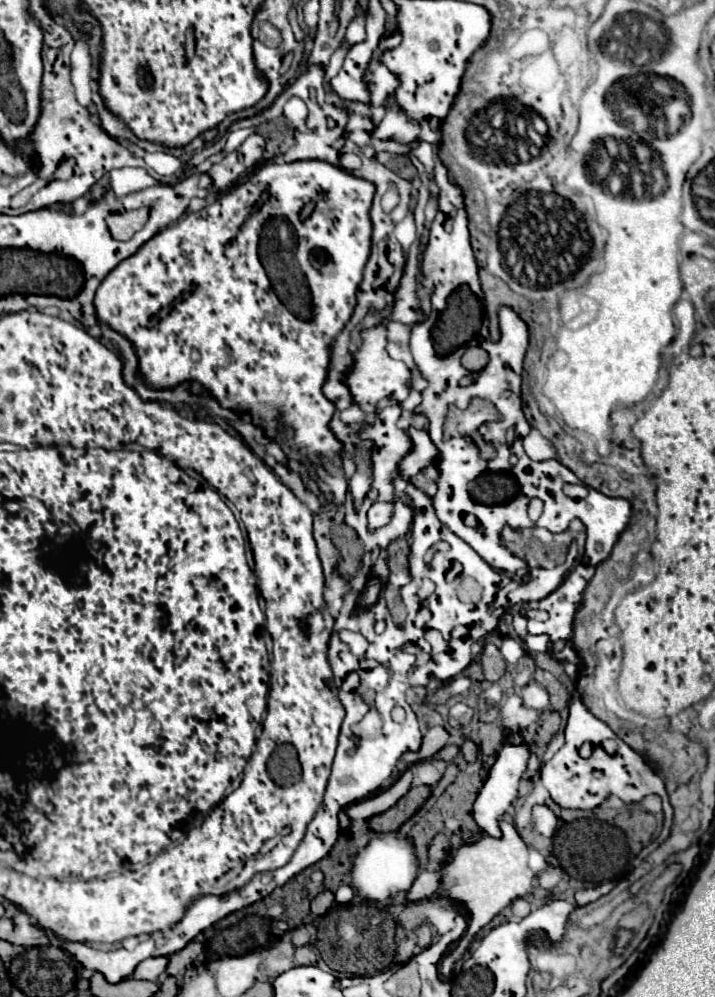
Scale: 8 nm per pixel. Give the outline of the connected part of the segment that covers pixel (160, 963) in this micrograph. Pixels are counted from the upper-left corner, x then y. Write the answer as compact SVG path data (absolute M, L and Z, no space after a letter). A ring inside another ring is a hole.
M149 957L145 961L141 961L135 971L133 977L135 979L147 979L147 981L157 981L159 977L163 977L167 967L167 959L165 957Z

